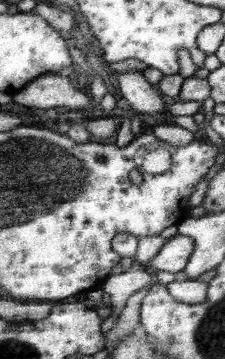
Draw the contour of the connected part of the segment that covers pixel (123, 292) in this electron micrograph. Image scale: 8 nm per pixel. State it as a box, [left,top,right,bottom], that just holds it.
[100,269,154,335]

